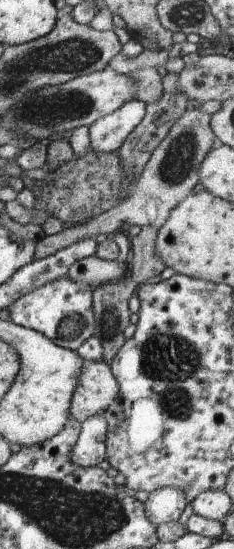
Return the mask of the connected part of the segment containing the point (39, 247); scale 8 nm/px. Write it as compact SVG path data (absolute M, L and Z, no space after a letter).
M189 104L182 112L182 116L174 122L168 136L162 140L160 146L154 150L148 160L134 194L124 202L117 204L116 208L103 211L100 215L91 216L88 222L77 223L72 227L65 226L61 232L45 235L34 246L34 261L49 257L51 254L72 246L75 242L86 238L97 239L99 234L112 237L121 232L122 226L154 226L160 228L168 215L184 198L192 194L193 189L200 183L200 164L216 148L218 141L210 126L212 114L200 108L200 104Z

